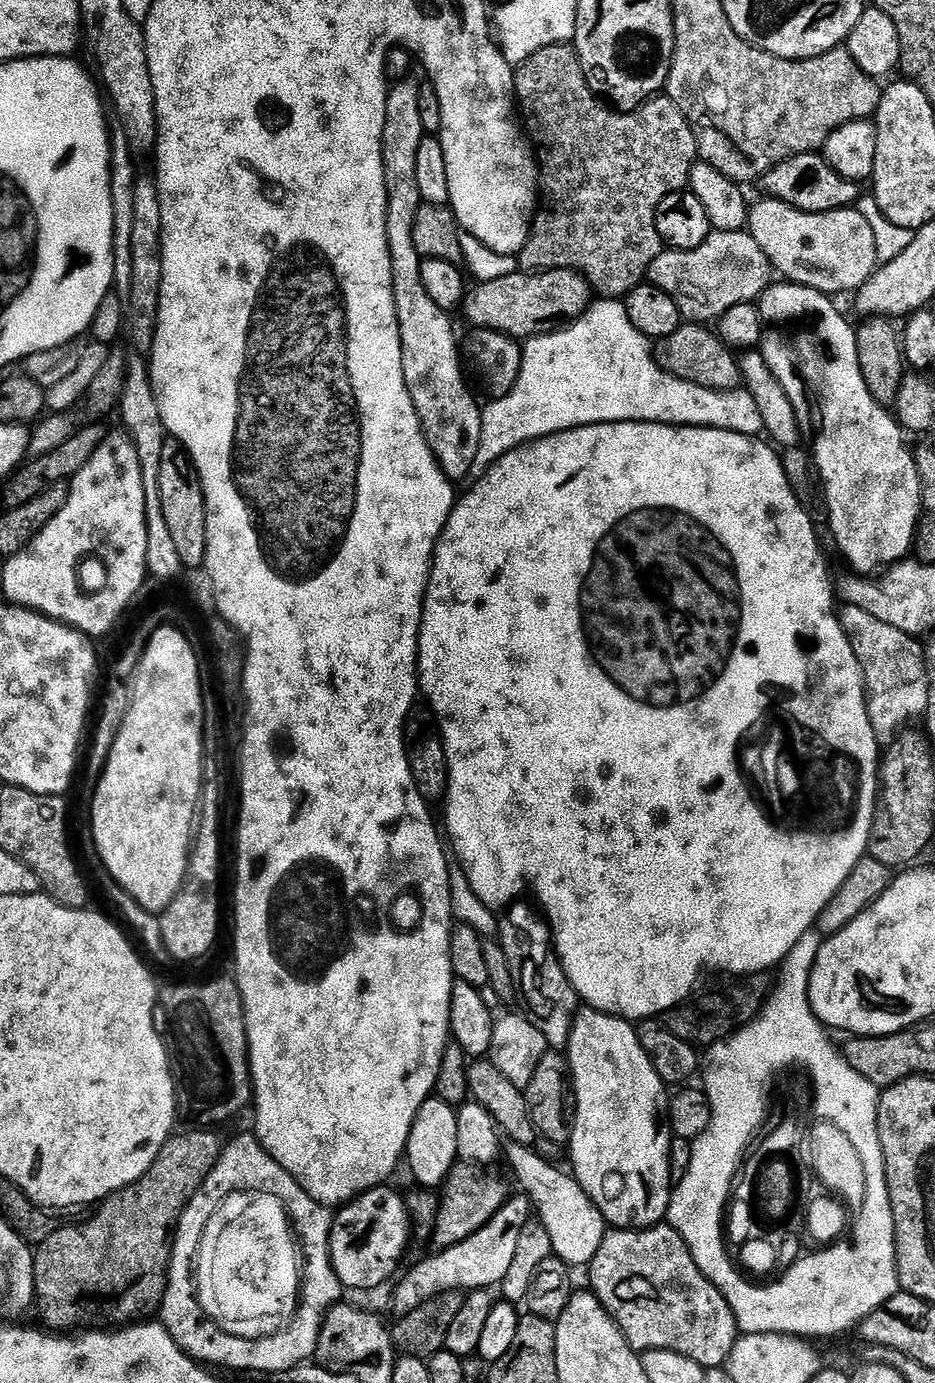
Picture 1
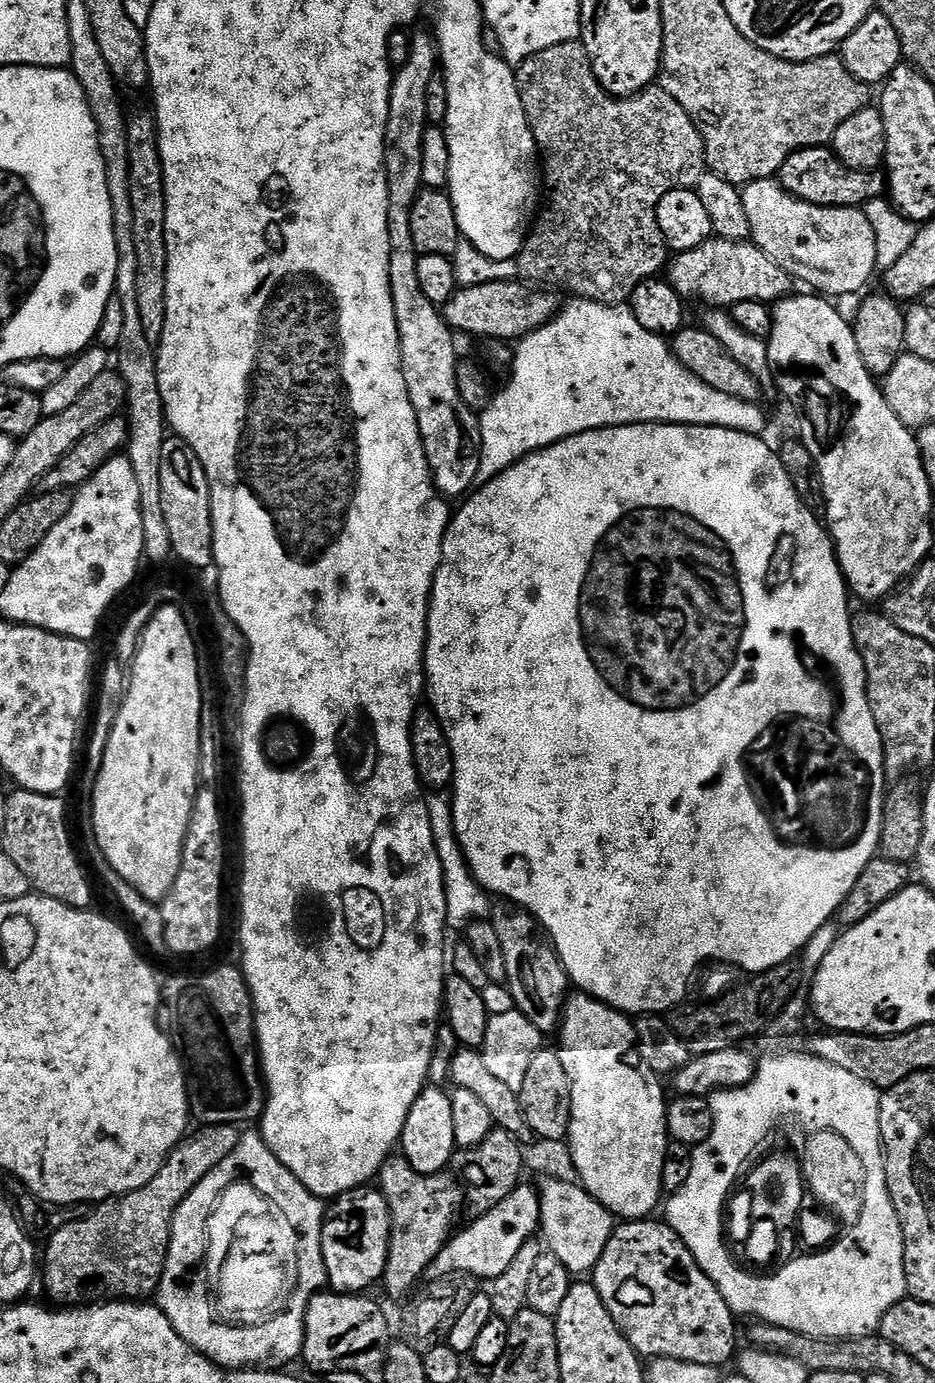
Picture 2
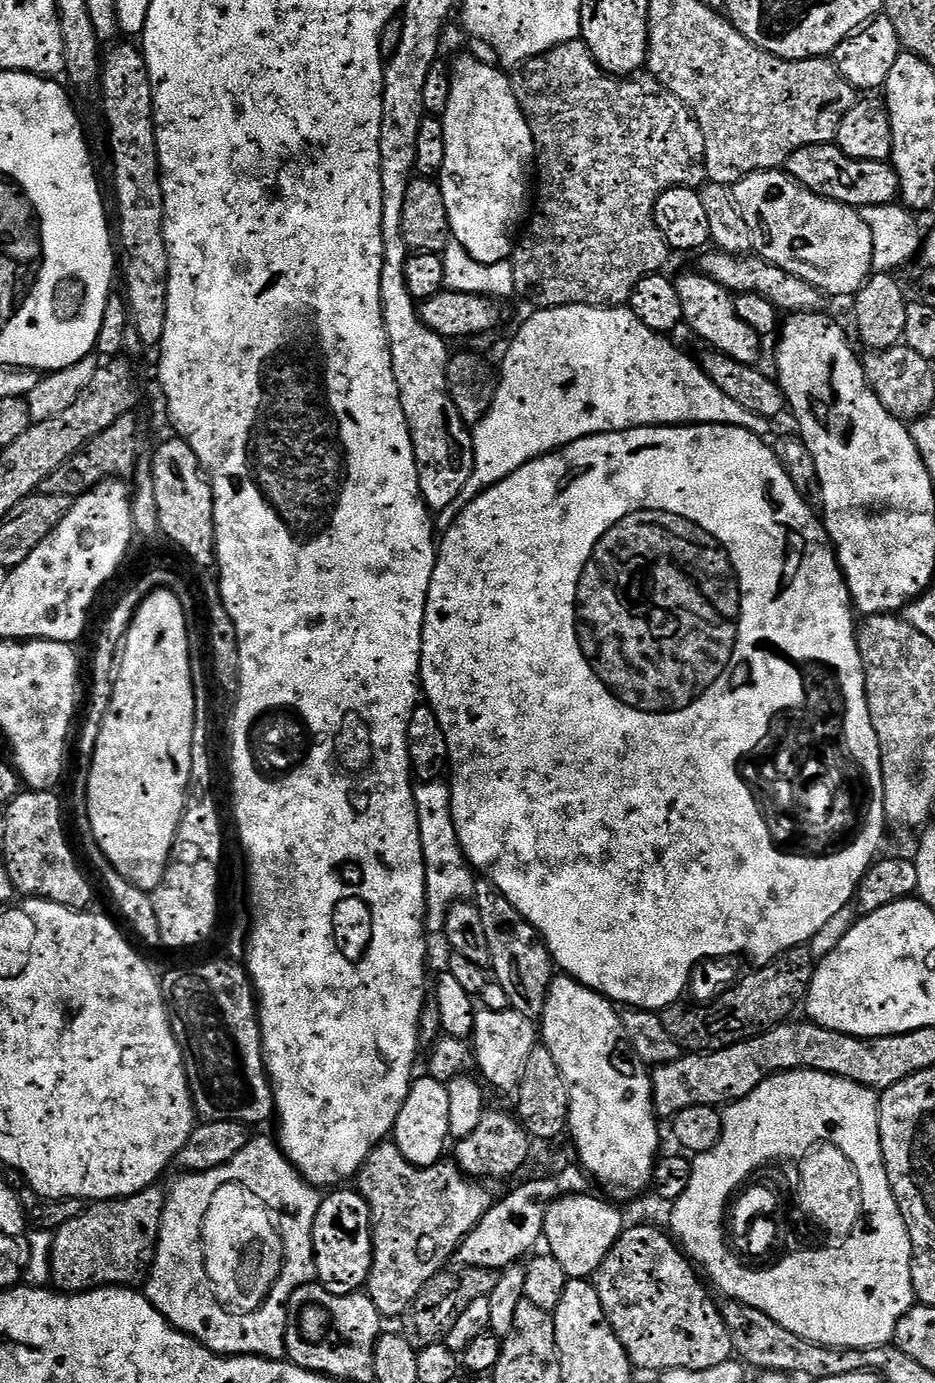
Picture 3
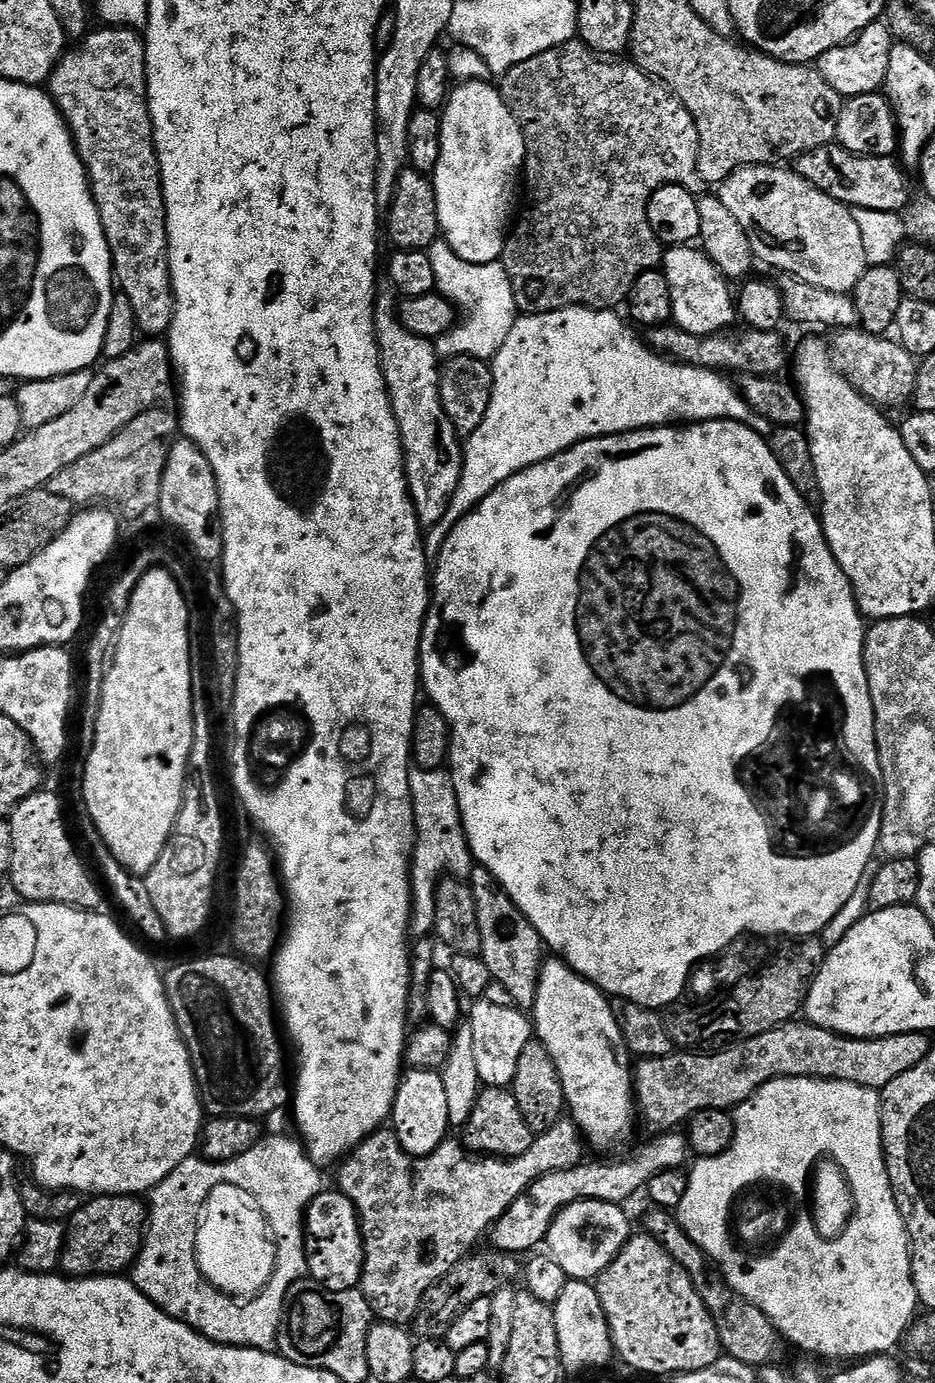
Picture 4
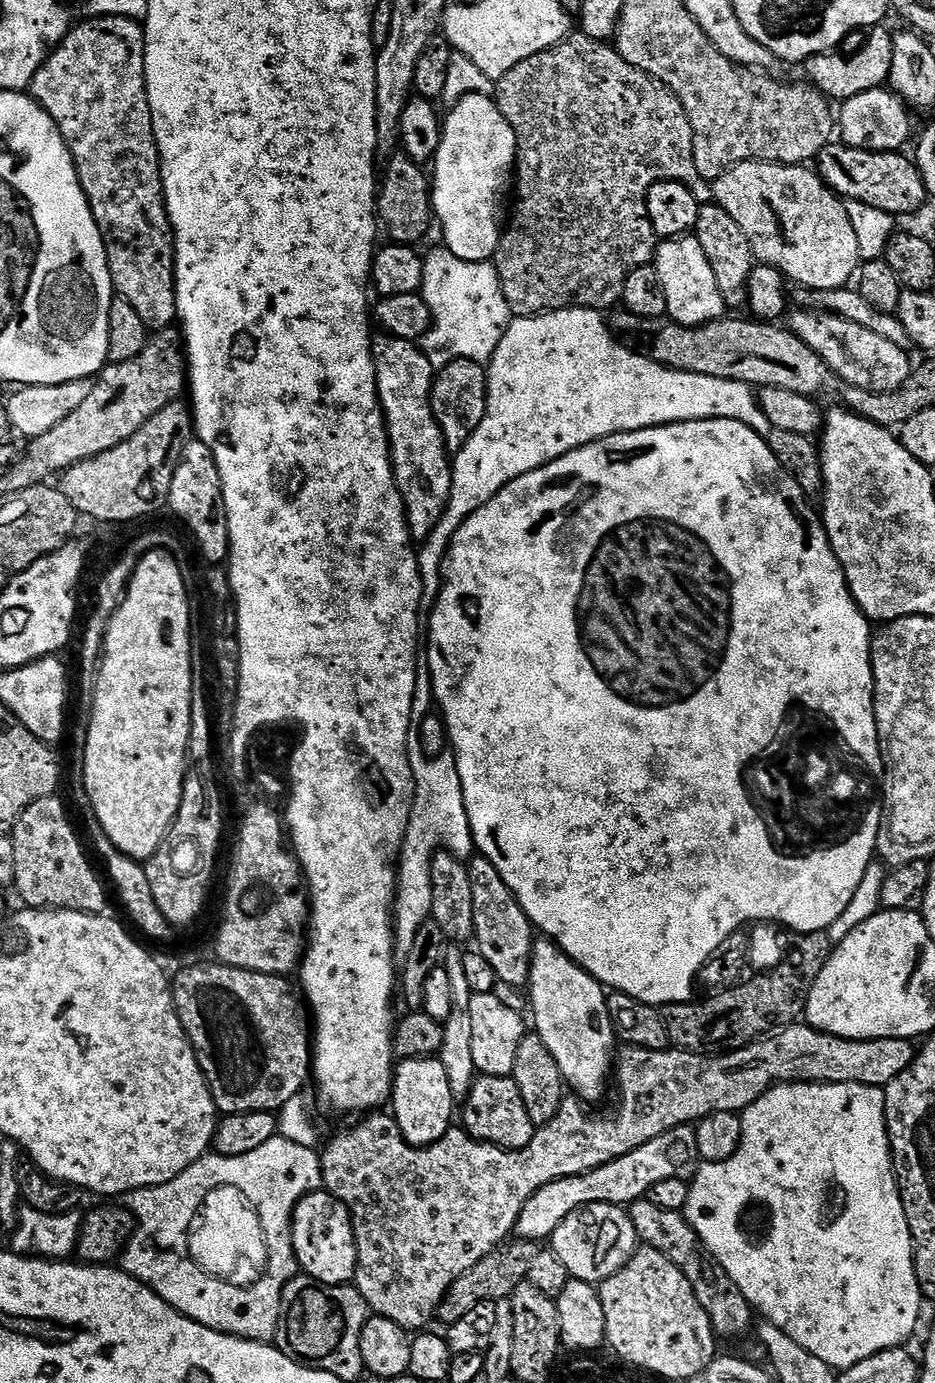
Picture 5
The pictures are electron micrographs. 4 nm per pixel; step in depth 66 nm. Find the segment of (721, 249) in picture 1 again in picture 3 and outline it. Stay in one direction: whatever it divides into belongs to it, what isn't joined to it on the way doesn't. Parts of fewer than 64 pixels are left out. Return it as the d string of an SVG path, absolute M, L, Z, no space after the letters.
M719 250L705 251L698 264L699 271L709 276L711 280L718 282L719 285L733 294L739 293L760 293L771 304L782 312L791 314L793 312L823 311L825 309L825 295L820 289L813 287L797 276L782 270L773 264L752 254L735 254L722 252Z

